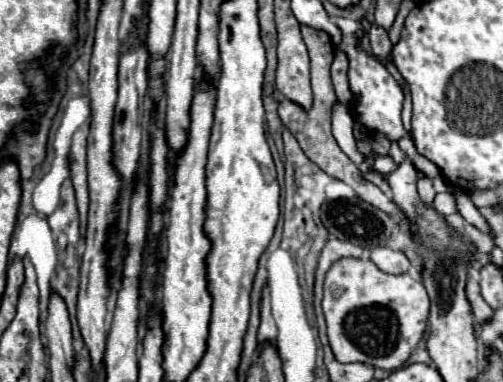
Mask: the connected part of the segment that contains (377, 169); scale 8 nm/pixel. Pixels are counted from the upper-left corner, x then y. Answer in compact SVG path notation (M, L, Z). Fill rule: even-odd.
M378 157L372 165L374 173L392 173L396 169L396 163L392 161L392 157Z

